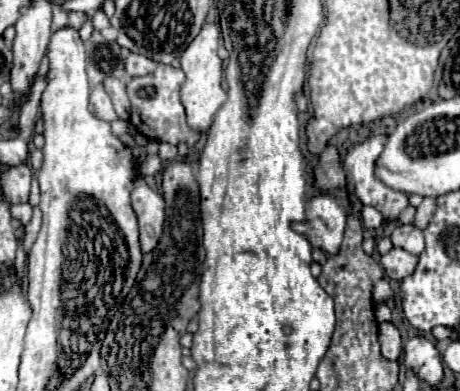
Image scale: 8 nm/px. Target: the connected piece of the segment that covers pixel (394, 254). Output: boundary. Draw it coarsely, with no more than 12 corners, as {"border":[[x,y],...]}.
{"border":[[403,248],[381,256],[385,274],[403,280],[413,274],[417,256]]}

